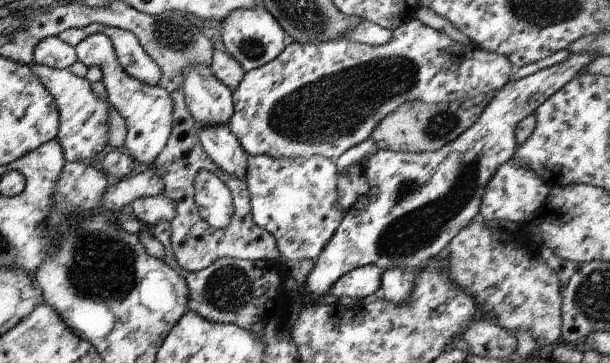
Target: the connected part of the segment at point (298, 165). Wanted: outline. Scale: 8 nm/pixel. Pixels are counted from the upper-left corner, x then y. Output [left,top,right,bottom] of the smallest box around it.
[245,155,346,262]

